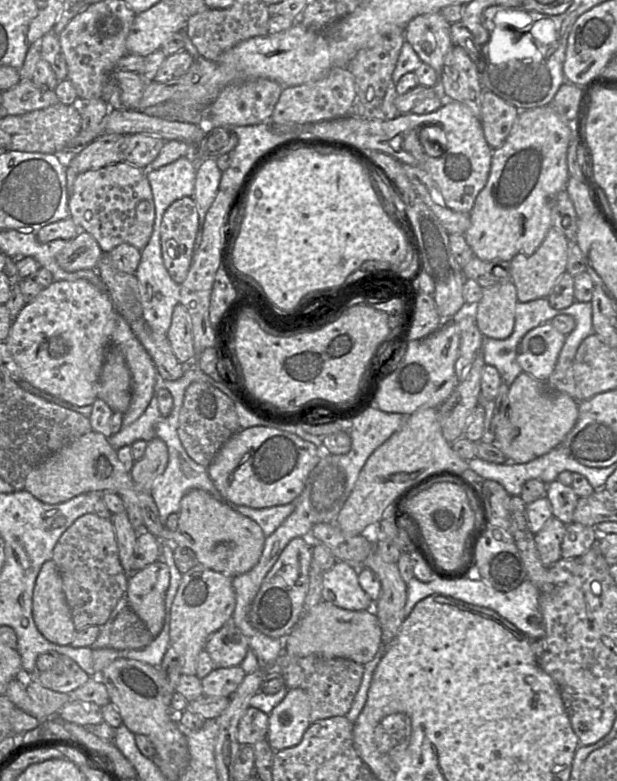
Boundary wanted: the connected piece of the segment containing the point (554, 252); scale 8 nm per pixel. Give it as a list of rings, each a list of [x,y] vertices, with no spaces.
[[[552,226],[538,249],[532,255],[517,254],[510,262],[510,274],[517,290],[519,302],[527,303],[547,298],[561,275],[566,271],[571,241]]]

